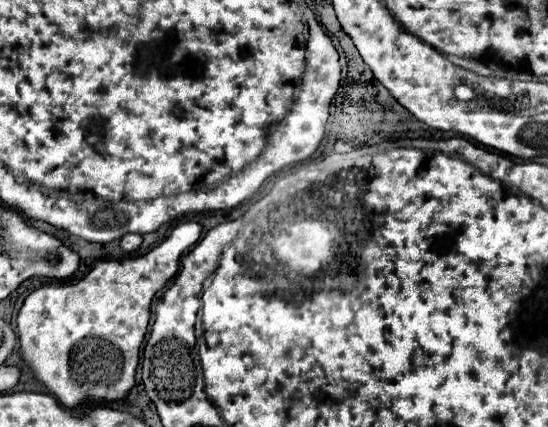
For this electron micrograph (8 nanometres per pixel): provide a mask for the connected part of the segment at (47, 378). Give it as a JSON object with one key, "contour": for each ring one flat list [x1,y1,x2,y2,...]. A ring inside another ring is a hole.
{"contour":[[183,222,173,228,171,236,140,256,98,260,91,272,71,283,52,283,33,290,19,314,17,336,21,360,29,366,33,376,67,408,81,408,85,402,123,400,135,384,135,370,139,366,139,350,147,332,151,316,151,300,179,270,181,254,201,238,203,226,197,222]]}

